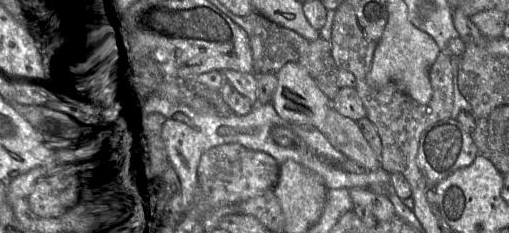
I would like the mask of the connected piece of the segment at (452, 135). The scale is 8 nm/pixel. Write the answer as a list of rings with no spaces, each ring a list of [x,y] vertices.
[[[446,118],[431,124],[420,137],[417,165],[425,179],[427,189],[434,188],[455,171],[470,166],[479,155],[472,134],[455,118]]]

